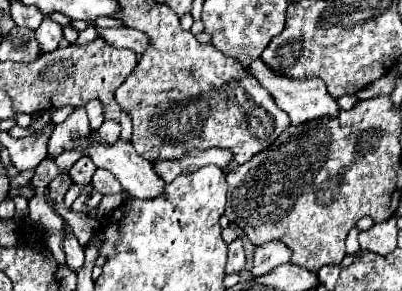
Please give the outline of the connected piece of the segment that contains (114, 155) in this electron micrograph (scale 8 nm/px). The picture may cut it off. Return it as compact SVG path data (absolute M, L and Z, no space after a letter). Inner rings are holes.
M91 132L91 134L89 134L89 148L85 148L85 150L83 150L83 148L67 150L67 152L63 152L63 154L55 160L55 164L57 164L57 168L59 168L61 172L69 172L71 166L73 166L79 158L83 158L83 156L89 156L97 168L107 168L109 172L113 172L113 174L117 176L117 180L121 182L123 190L125 190L127 194L131 194L131 196L137 196L137 198L157 198L157 194L163 192L163 186L165 186L165 184L163 184L163 180L157 178L151 162L145 160L145 158L141 158L129 142L119 140L119 142L115 142L115 144L105 144L105 142L99 142L99 140L95 138L95 134Z

